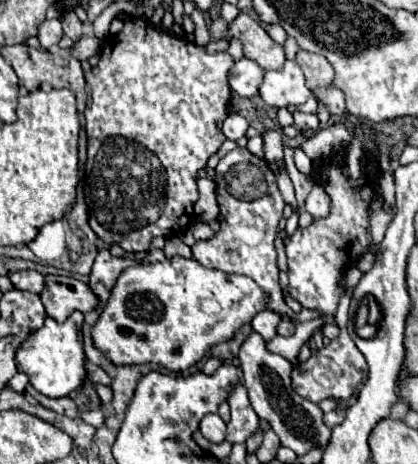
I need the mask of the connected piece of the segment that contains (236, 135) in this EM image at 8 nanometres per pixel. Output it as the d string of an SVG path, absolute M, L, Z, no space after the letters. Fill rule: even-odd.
M232 112L232 114L224 120L222 130L224 130L226 138L230 138L230 140L240 140L240 138L246 134L248 126L250 126L250 124L248 124L248 120L246 120L244 116Z

